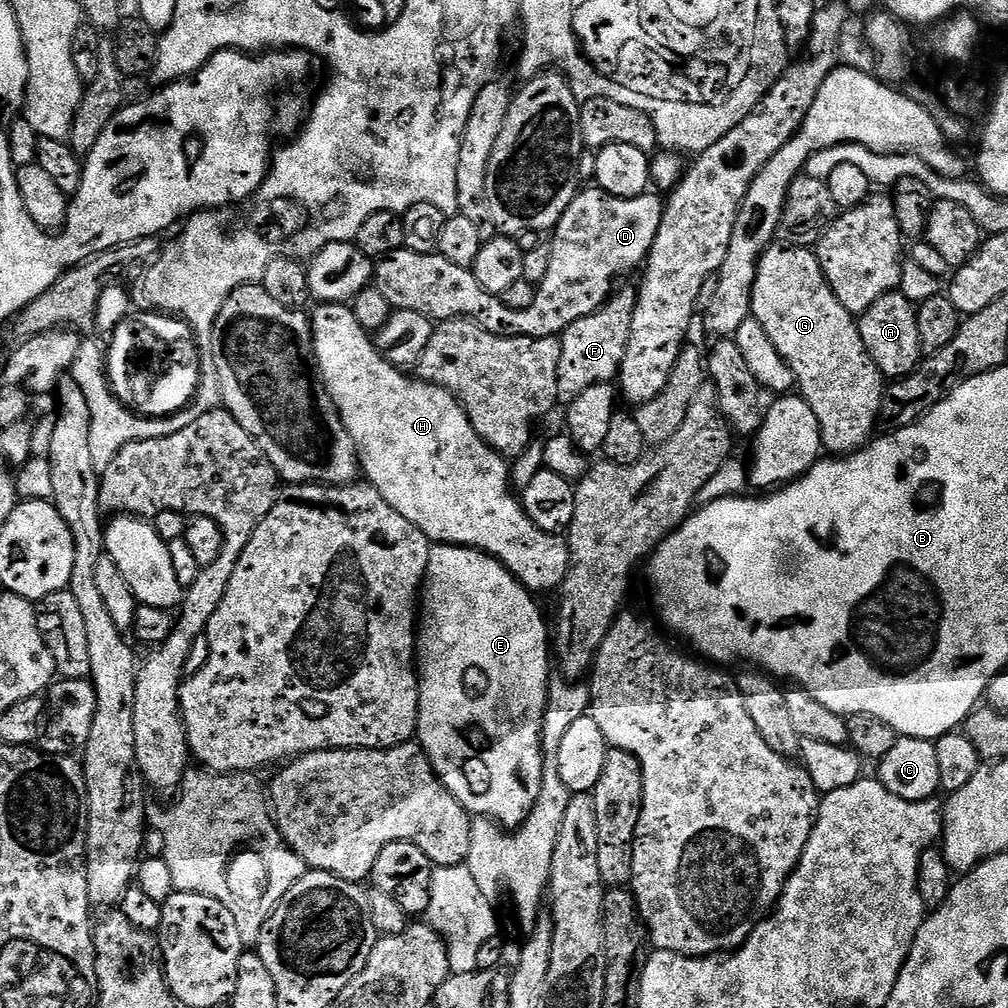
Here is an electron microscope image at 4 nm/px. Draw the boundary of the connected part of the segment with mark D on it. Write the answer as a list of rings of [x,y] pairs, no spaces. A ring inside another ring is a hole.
[[[595,186],[577,191],[555,226],[557,233],[568,232],[568,248],[552,248],[550,270],[527,310],[510,310],[499,296],[478,286],[471,270],[454,266],[442,255],[418,254],[406,247],[375,265],[374,287],[382,290],[393,309],[421,312],[433,322],[463,318],[499,336],[559,337],[578,318],[586,318],[608,303],[619,276],[630,275],[647,261],[654,238],[658,238],[658,226],[662,226],[665,205],[661,197],[652,195],[618,198]]]

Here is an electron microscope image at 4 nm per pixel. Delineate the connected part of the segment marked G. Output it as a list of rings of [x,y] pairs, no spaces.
[[[771,246],[765,249],[757,264],[757,276],[754,278],[753,284],[751,316],[758,318],[758,322],[762,322],[762,330],[766,330],[766,334],[770,334],[770,342],[774,342],[774,350],[778,350],[778,354],[782,354],[786,366],[790,366],[790,370],[796,379],[795,387],[798,389],[799,395],[809,404],[810,409],[814,410],[814,415],[818,418],[818,426],[821,428],[823,451],[844,458],[853,452],[859,452],[865,444],[873,439],[874,433],[877,431],[877,429],[875,430],[876,419],[879,421],[882,416],[880,403],[886,391],[886,378],[880,373],[878,366],[874,366],[874,358],[870,358],[866,346],[862,346],[862,336],[857,319],[842,306],[842,302],[838,301],[838,298],[834,298],[834,290],[830,290],[830,286],[822,274],[822,266],[818,262],[815,251],[812,248],[779,247]]]

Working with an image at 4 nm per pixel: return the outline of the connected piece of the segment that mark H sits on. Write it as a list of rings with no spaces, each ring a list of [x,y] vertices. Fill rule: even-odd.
[[[320,304],[317,309],[316,313],[314,311],[311,313],[310,319],[312,321],[312,351],[314,353],[314,364],[318,369],[318,380],[322,385],[323,391],[324,388],[328,391],[327,399],[338,410],[346,430],[354,442],[356,455],[360,457],[363,479],[371,484],[378,494],[382,494],[382,498],[386,498],[386,502],[390,502],[390,506],[394,506],[394,510],[398,510],[398,514],[402,514],[402,518],[406,518],[406,522],[414,522],[414,526],[418,526],[418,530],[422,530],[422,534],[426,534],[429,541],[441,544],[462,544],[465,548],[477,548],[480,552],[487,554],[487,556],[492,556],[498,562],[502,562],[506,566],[506,570],[510,570],[510,574],[515,576],[533,594],[548,592],[551,588],[553,590],[559,589],[568,573],[567,539],[563,535],[552,536],[548,532],[538,530],[538,526],[534,526],[534,522],[530,522],[530,518],[524,512],[523,503],[517,497],[515,500],[508,493],[508,488],[510,489],[509,461],[501,456],[500,453],[494,451],[476,433],[470,418],[466,414],[466,410],[456,401],[455,396],[450,395],[445,388],[440,388],[437,384],[427,384],[425,380],[421,380],[407,371],[394,367],[377,350],[375,339],[368,331],[362,326],[358,326],[358,318],[354,318],[354,314],[348,304]]]

